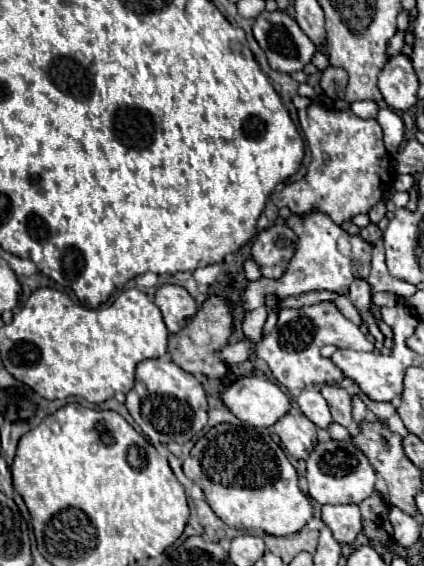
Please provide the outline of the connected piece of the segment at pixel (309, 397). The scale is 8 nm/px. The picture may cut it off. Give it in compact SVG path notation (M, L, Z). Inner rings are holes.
M307 387L299 393L297 397L297 405L301 407L301 411L321 429L327 431L329 425L333 423L331 419L331 411L327 407L327 401L323 399L321 391L317 391L315 387Z

